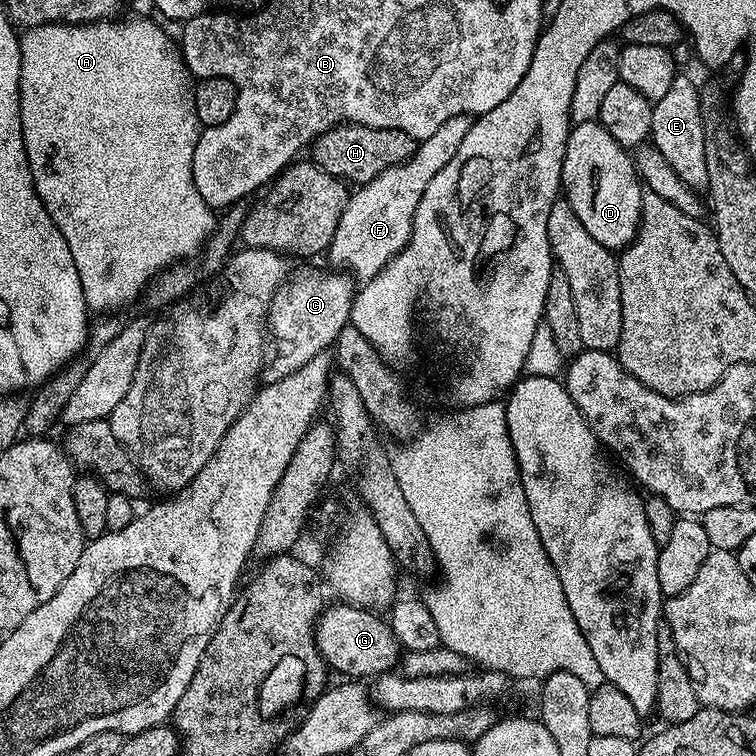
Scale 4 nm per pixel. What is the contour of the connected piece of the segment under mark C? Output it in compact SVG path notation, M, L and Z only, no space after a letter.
M304 268L281 287L268 307L267 331L280 340L280 357L272 364L272 376L279 378L294 374L320 352L330 348L330 344L341 339L345 328L352 319L353 281L340 276L327 276L320 268Z

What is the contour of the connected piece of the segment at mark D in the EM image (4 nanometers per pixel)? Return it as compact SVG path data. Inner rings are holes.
M596 120L582 122L569 131L560 179L563 199L578 214L578 222L602 242L602 246L623 250L631 244L640 225L644 192L629 149L622 147Z

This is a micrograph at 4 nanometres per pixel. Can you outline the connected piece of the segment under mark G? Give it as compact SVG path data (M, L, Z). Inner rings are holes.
M347 602L329 603L314 627L316 648L329 669L341 672L344 678L375 678L393 671L399 665L402 649L392 632L392 625L375 611L358 608Z

